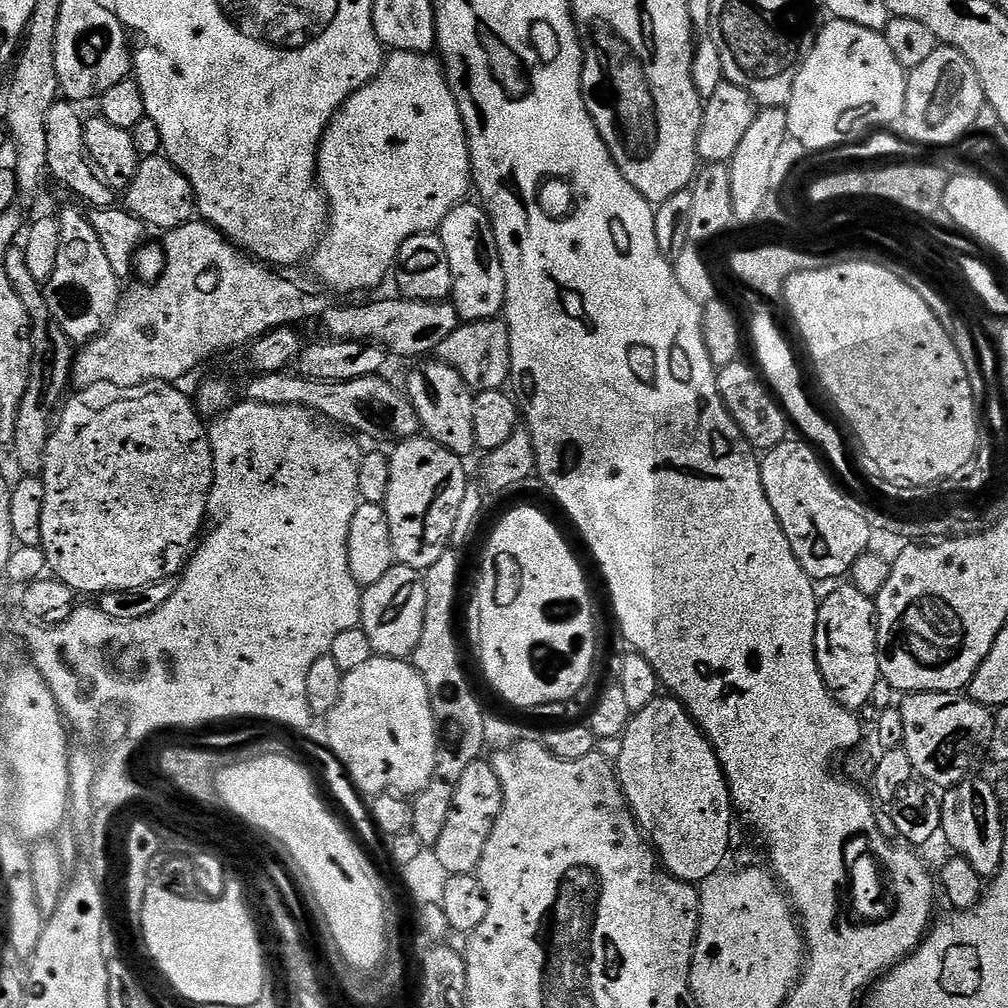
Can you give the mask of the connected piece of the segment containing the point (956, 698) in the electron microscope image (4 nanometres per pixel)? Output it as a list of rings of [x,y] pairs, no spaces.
[[[915,692],[907,693],[899,703],[902,724],[905,727],[902,747],[906,750],[913,766],[913,771],[923,781],[936,784],[940,790],[947,790],[967,779],[972,760],[978,750],[991,743],[995,715],[980,703],[974,702],[966,694],[955,692]]]

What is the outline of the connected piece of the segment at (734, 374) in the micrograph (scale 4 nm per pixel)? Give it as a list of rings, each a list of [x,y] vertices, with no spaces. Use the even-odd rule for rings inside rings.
[[[735,360],[730,362],[730,366],[717,371],[718,390],[726,410],[734,418],[738,430],[742,430],[742,434],[752,443],[753,449],[767,450],[789,439],[790,421],[763,375],[751,363],[748,365],[746,360]]]

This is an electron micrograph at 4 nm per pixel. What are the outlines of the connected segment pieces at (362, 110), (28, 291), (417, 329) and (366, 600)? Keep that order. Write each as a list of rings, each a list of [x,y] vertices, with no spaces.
[[[393,51],[385,59],[384,67],[372,81],[362,86],[336,111],[336,116],[328,124],[324,137],[320,140],[320,149],[316,159],[316,178],[320,189],[328,200],[330,215],[328,229],[320,237],[320,243],[310,257],[310,265],[316,271],[316,276],[325,284],[325,289],[333,288],[336,292],[364,292],[367,288],[376,288],[384,279],[389,279],[393,271],[398,250],[402,250],[402,242],[414,234],[423,232],[436,232],[440,223],[454,210],[457,204],[465,199],[464,196],[473,187],[472,167],[470,166],[470,150],[466,130],[462,122],[462,114],[458,110],[458,102],[448,85],[448,78],[444,75],[444,65],[435,55],[422,52],[398,52]]]
[[[13,246],[10,254],[6,254],[6,274],[10,274],[14,290],[18,290],[22,302],[26,302],[26,310],[32,323],[32,373],[28,379],[28,389],[22,398],[22,406],[16,415],[16,429],[10,451],[17,456],[24,476],[40,476],[44,471],[48,438],[52,434],[54,417],[58,412],[55,404],[59,405],[65,399],[64,387],[69,387],[70,384],[74,345],[60,329],[60,325],[53,321],[41,281],[36,280],[26,266],[23,247]]]
[[[395,298],[396,300],[376,300],[373,304],[356,304],[353,308],[336,308],[336,306],[330,306],[324,311],[322,317],[322,323],[324,328],[328,331],[327,335],[334,340],[346,340],[346,341],[365,341],[371,342],[375,345],[379,345],[381,348],[387,350],[394,357],[396,356],[420,356],[416,358],[424,358],[429,354],[435,353],[442,346],[442,342],[446,342],[446,338],[450,338],[450,334],[454,334],[454,330],[460,327],[462,321],[460,316],[456,312],[456,305],[448,300],[405,300],[403,298]]]
[[[393,564],[379,582],[363,589],[360,597],[360,627],[377,656],[408,660],[422,638],[422,622],[426,618],[426,586],[421,572],[405,564]]]

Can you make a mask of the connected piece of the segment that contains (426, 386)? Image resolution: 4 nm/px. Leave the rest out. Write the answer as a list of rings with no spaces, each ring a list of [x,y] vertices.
[[[428,358],[417,364],[420,365],[408,376],[406,395],[418,414],[423,435],[438,442],[438,446],[450,450],[456,456],[468,458],[471,452],[477,451],[474,438],[476,398],[473,389],[460,377],[458,370],[454,370],[439,358]]]

